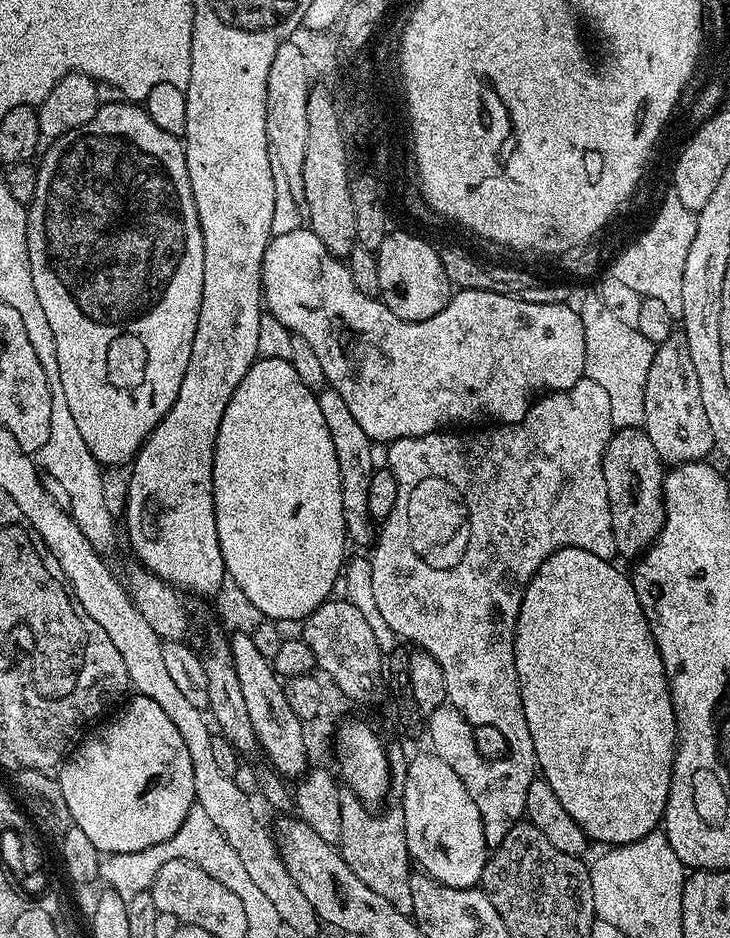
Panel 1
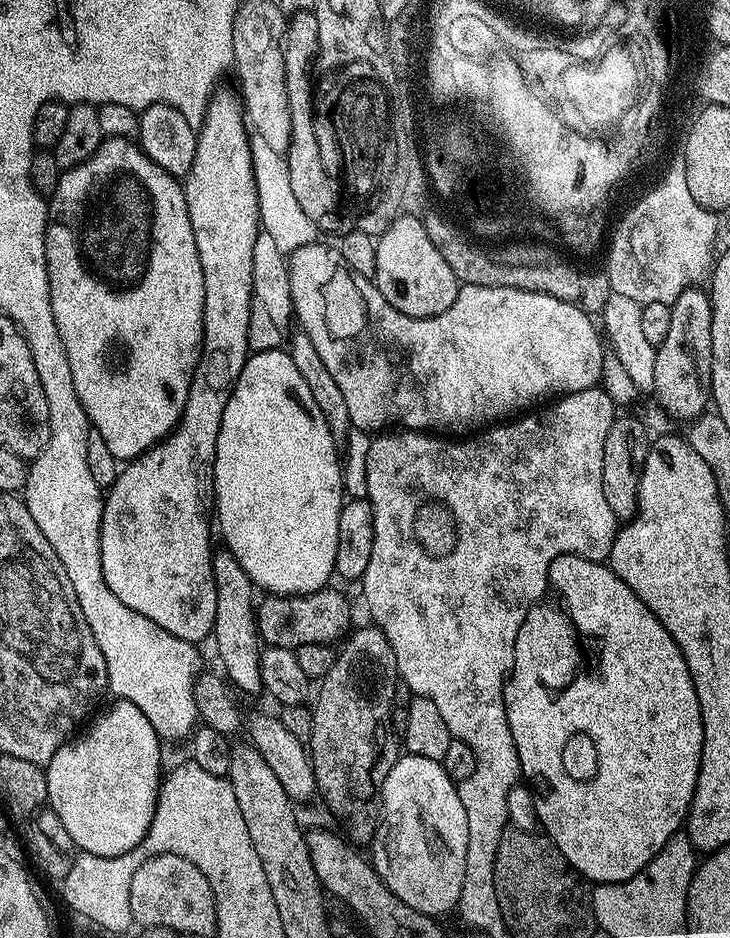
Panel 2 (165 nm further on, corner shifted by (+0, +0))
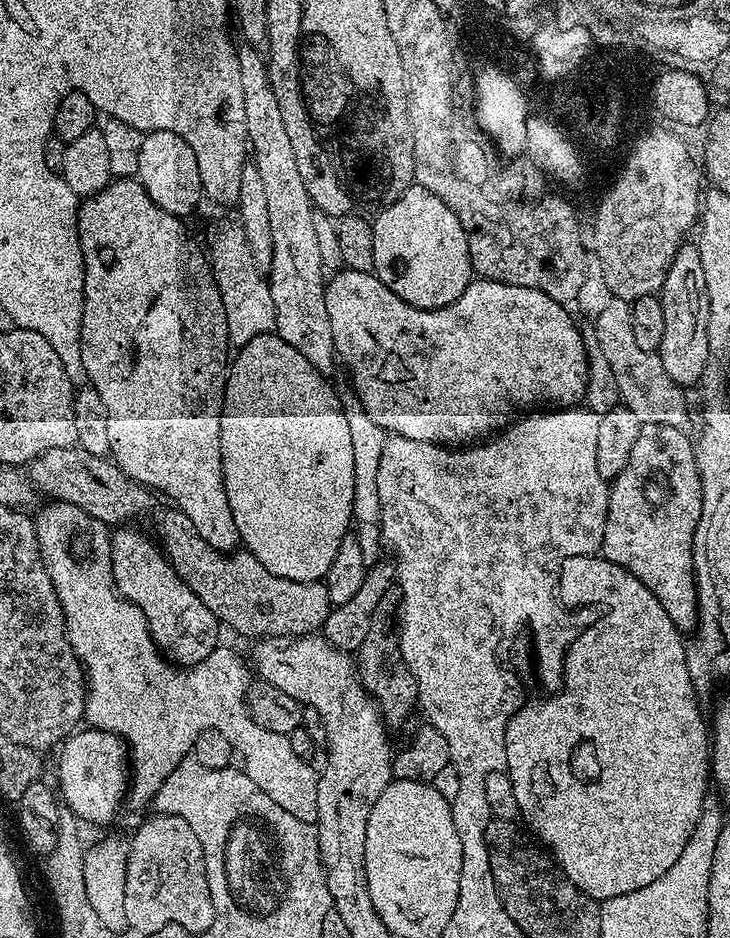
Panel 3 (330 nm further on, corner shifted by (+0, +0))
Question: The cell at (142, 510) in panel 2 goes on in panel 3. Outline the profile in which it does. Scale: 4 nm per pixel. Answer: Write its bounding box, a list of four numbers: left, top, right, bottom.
[110,527,221,666]

